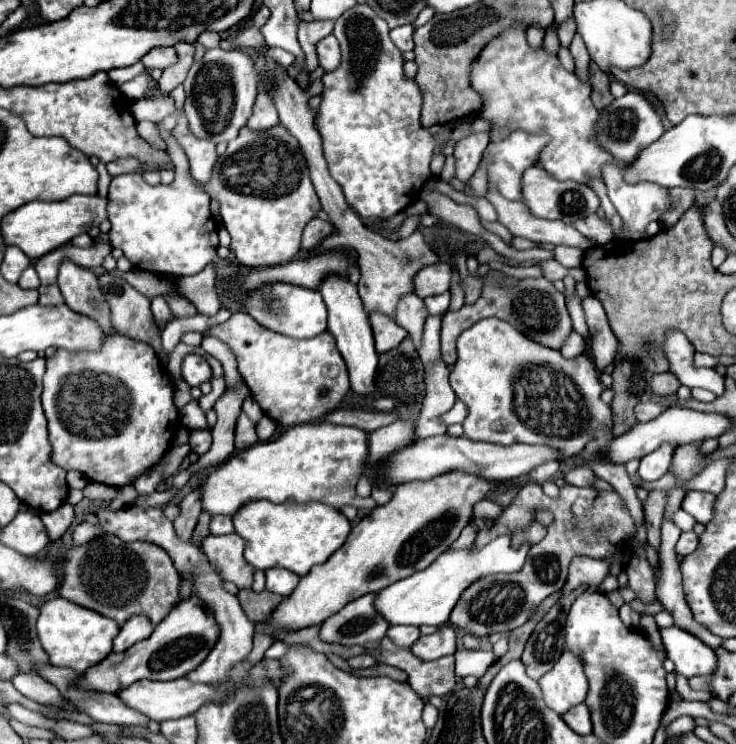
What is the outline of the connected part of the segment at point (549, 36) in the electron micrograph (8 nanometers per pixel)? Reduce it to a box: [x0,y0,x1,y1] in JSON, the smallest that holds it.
[544,29,560,55]

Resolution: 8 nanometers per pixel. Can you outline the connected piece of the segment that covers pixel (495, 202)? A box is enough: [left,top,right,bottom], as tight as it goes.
[487,188,594,249]

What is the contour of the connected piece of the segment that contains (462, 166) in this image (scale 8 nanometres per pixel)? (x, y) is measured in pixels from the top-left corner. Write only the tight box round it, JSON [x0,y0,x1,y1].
[454,133,490,181]

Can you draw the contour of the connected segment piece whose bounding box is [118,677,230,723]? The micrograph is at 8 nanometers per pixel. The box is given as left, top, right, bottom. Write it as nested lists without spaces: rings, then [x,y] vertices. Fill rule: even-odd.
[[[184,677],[182,679],[174,679],[174,681],[136,681],[134,685],[118,691],[118,697],[134,711],[146,715],[148,719],[162,723],[166,719],[180,719],[186,715],[192,715],[194,711],[200,709],[200,705],[204,705],[206,701],[222,701],[228,697],[230,685],[220,685],[220,687],[208,687],[208,685],[198,685],[198,683],[190,683]]]

